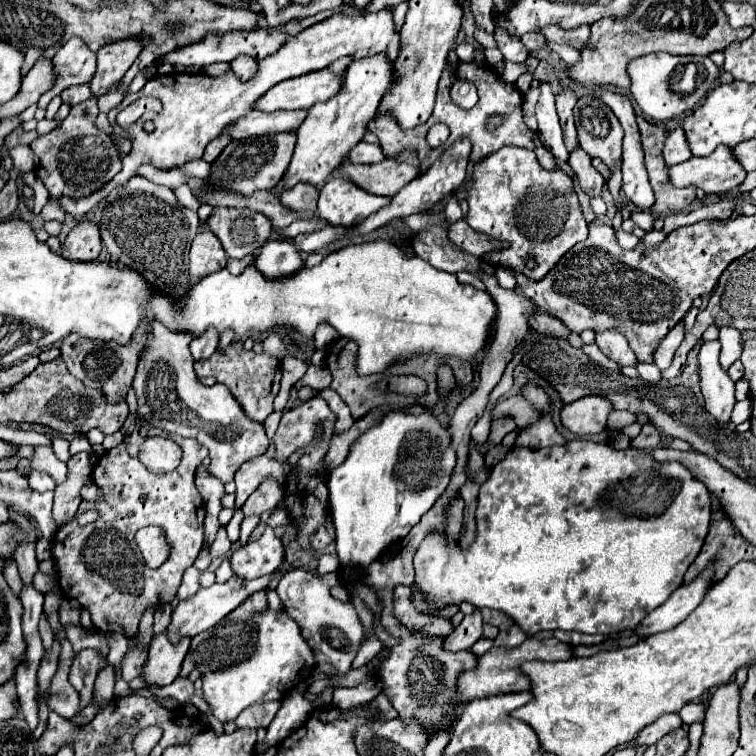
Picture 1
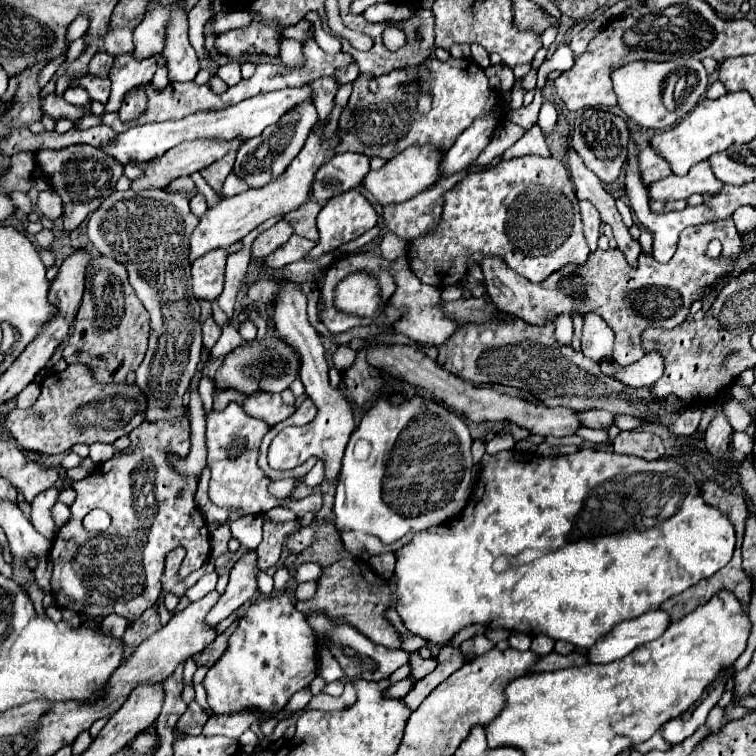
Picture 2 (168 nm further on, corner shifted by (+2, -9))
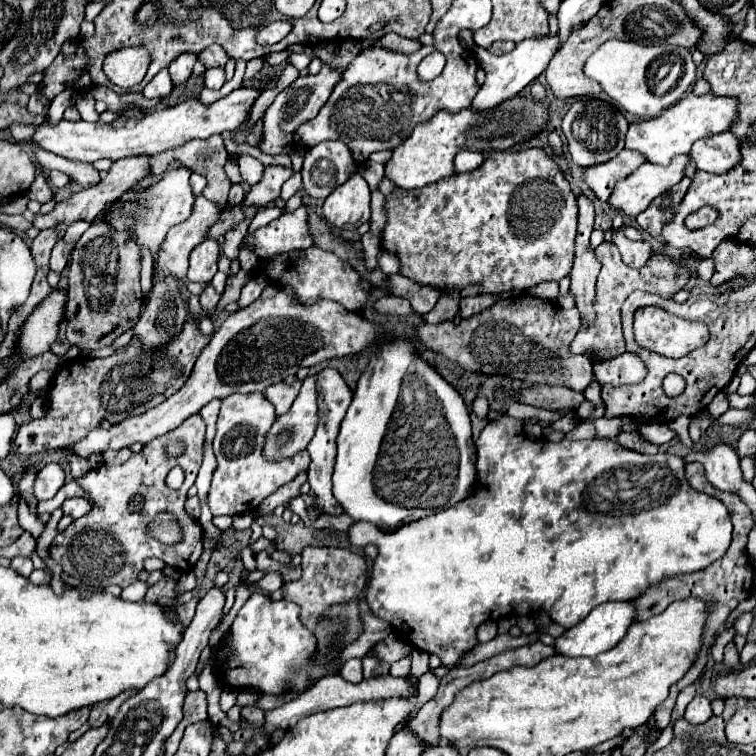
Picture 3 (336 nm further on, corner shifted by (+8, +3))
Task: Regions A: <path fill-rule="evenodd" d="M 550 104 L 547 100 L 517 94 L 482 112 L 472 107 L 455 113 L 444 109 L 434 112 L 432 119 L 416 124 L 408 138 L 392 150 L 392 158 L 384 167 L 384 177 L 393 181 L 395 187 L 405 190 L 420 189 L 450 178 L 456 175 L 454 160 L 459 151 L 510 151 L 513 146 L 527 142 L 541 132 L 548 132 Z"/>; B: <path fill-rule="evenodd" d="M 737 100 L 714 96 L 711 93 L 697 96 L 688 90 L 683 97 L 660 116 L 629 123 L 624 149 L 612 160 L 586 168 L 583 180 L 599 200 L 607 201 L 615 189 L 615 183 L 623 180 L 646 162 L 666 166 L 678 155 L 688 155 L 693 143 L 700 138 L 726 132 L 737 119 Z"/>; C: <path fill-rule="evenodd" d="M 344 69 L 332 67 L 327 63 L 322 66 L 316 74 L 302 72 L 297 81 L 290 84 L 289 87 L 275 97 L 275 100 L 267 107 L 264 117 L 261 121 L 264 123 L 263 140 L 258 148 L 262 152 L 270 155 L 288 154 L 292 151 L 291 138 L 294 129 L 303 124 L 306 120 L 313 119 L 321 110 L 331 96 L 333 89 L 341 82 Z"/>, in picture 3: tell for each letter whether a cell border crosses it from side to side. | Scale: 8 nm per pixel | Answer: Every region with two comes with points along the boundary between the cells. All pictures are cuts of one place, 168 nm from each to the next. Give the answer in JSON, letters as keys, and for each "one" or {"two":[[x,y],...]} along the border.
{"A":"one","B":{"two":[[624,149],[628,148],[637,151],[646,160]]},"C":"one"}

